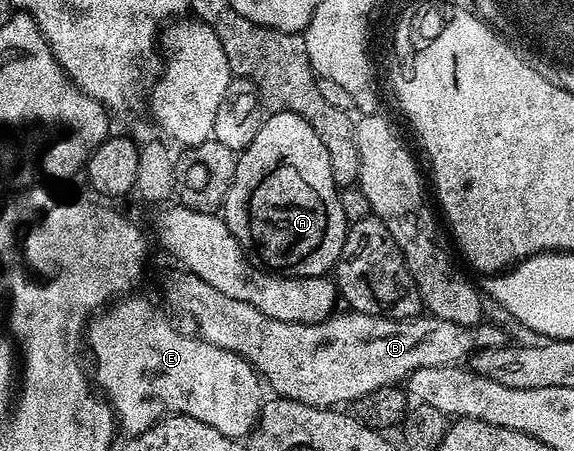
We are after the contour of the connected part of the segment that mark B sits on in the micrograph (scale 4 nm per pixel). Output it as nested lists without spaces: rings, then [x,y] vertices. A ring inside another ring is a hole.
[[[179,266],[173,267],[173,272],[168,272],[164,276],[164,296],[168,299],[168,304],[172,308],[177,308],[180,312],[185,312],[190,319],[196,320],[199,335],[203,339],[210,341],[214,346],[218,346],[222,350],[230,350],[234,354],[238,354],[245,360],[246,363],[251,364],[256,369],[257,373],[273,388],[277,397],[285,400],[297,400],[303,404],[309,404],[315,408],[330,408],[333,406],[348,406],[353,402],[359,402],[364,397],[369,396],[372,392],[377,392],[383,388],[390,388],[393,386],[400,386],[407,381],[408,377],[414,374],[414,370],[422,370],[423,368],[430,368],[432,366],[446,366],[447,364],[456,366],[461,362],[467,361],[473,355],[474,350],[482,348],[503,348],[509,343],[508,336],[496,324],[487,324],[481,322],[471,328],[462,326],[458,322],[450,322],[443,320],[431,314],[421,314],[418,316],[411,316],[410,318],[402,318],[395,320],[389,316],[371,316],[365,312],[357,312],[355,310],[349,311],[349,316],[339,316],[334,314],[327,320],[323,320],[318,324],[295,324],[294,322],[278,322],[274,318],[270,318],[266,314],[262,314],[262,310],[258,310],[254,306],[250,306],[250,302],[238,302],[238,298],[226,298],[226,294],[222,294],[222,290],[214,290],[214,286],[210,286],[210,282],[202,282],[202,278],[198,278],[198,274],[189,272]]]

